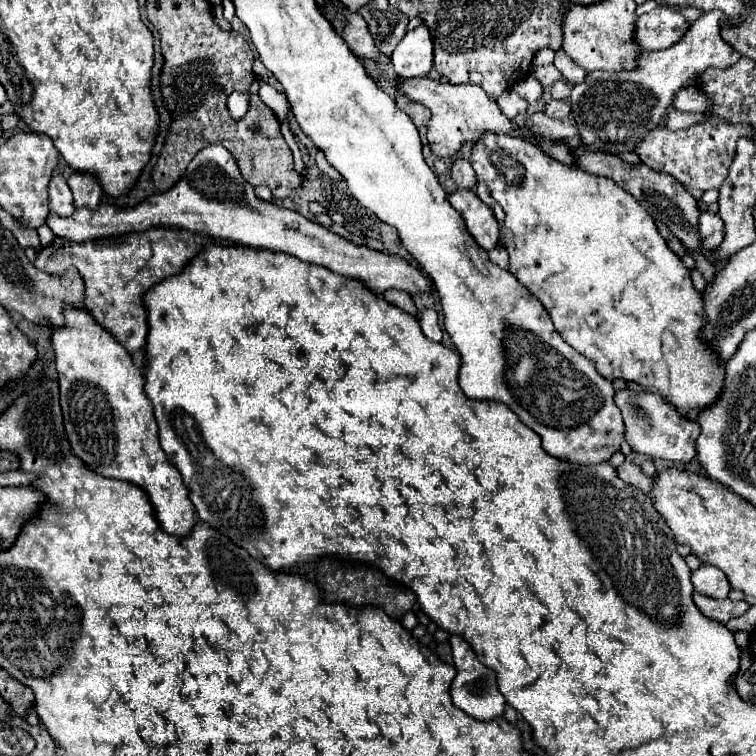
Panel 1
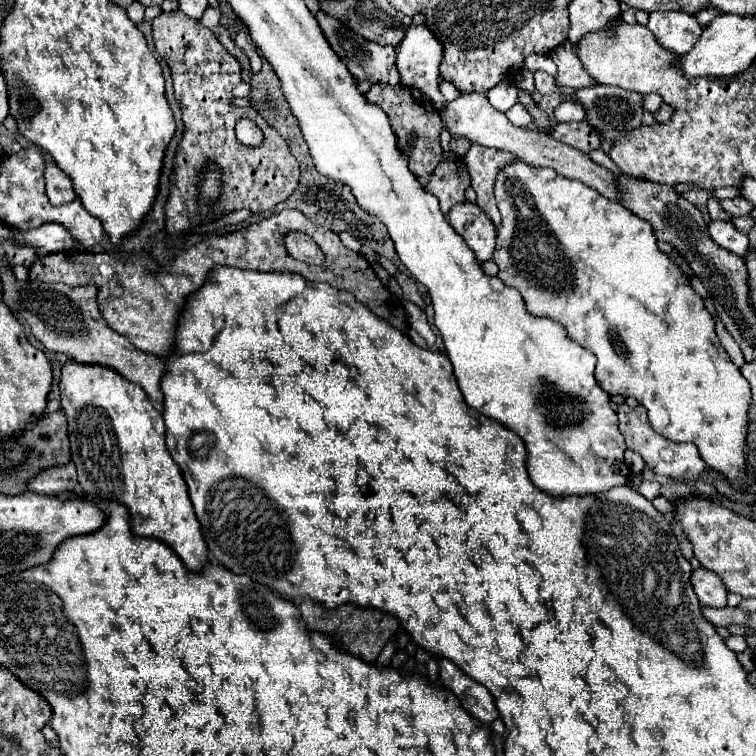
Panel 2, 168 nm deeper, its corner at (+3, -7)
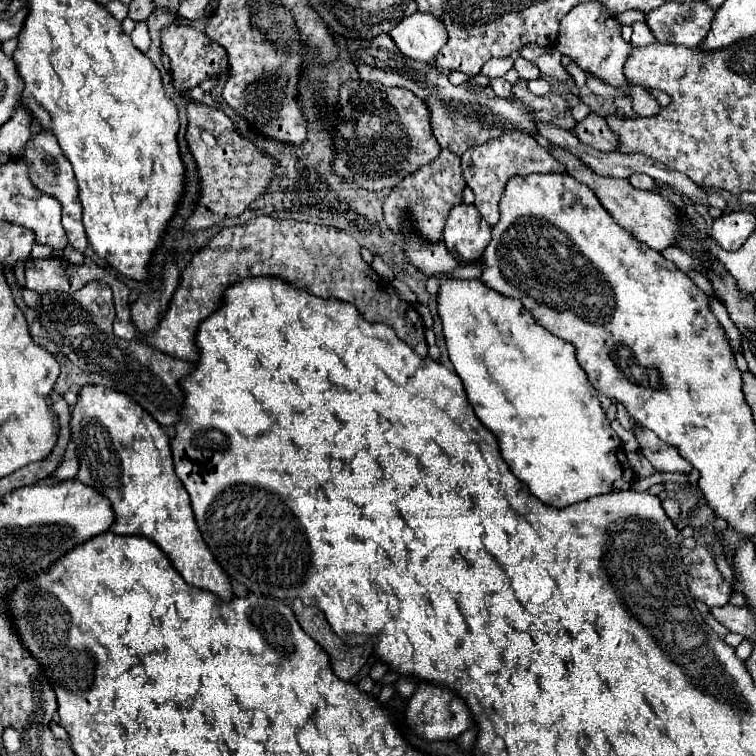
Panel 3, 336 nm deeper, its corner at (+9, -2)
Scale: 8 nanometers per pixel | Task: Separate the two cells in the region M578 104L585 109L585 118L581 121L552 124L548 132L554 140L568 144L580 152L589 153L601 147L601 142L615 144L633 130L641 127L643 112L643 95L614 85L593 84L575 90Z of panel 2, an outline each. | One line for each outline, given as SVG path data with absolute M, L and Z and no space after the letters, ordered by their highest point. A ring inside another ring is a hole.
M595 83L592 86L575 90L575 98L577 98L578 104L585 109L584 120L597 132L603 142L615 144L642 125L641 119L646 108L643 105L643 95L635 91L614 85Z
M586 120L552 124L548 132L554 140L568 144L580 152L589 153L601 147L602 140Z

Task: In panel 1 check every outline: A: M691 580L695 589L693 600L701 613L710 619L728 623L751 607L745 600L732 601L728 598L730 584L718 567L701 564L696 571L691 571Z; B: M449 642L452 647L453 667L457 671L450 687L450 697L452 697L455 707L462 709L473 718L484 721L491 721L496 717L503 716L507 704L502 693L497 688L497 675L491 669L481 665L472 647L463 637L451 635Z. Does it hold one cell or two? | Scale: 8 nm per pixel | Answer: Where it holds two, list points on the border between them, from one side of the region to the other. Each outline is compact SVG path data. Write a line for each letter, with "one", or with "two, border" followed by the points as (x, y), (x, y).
A: two, border (695, 592), (713, 598), (727, 598)
B: one

